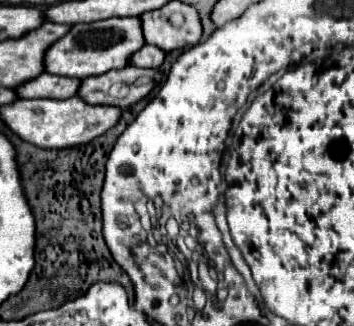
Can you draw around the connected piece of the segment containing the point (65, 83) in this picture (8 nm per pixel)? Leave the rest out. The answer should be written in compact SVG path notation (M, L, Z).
M43 74L37 80L31 80L17 88L17 94L21 98L51 98L51 100L65 100L73 98L77 94L77 84L81 80L55 76L55 74Z

